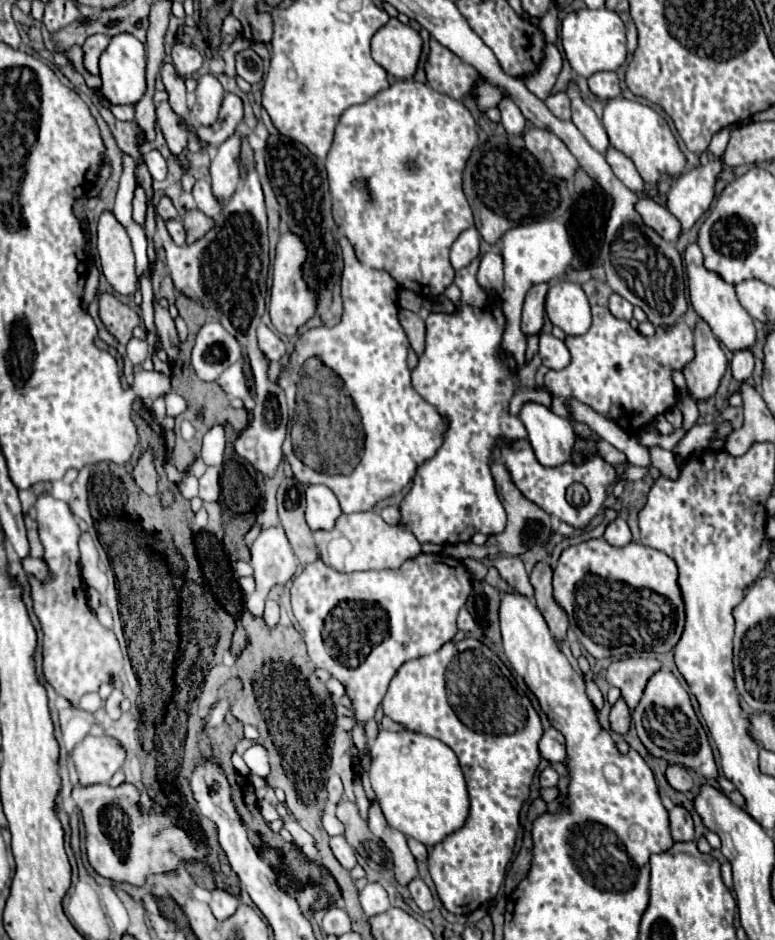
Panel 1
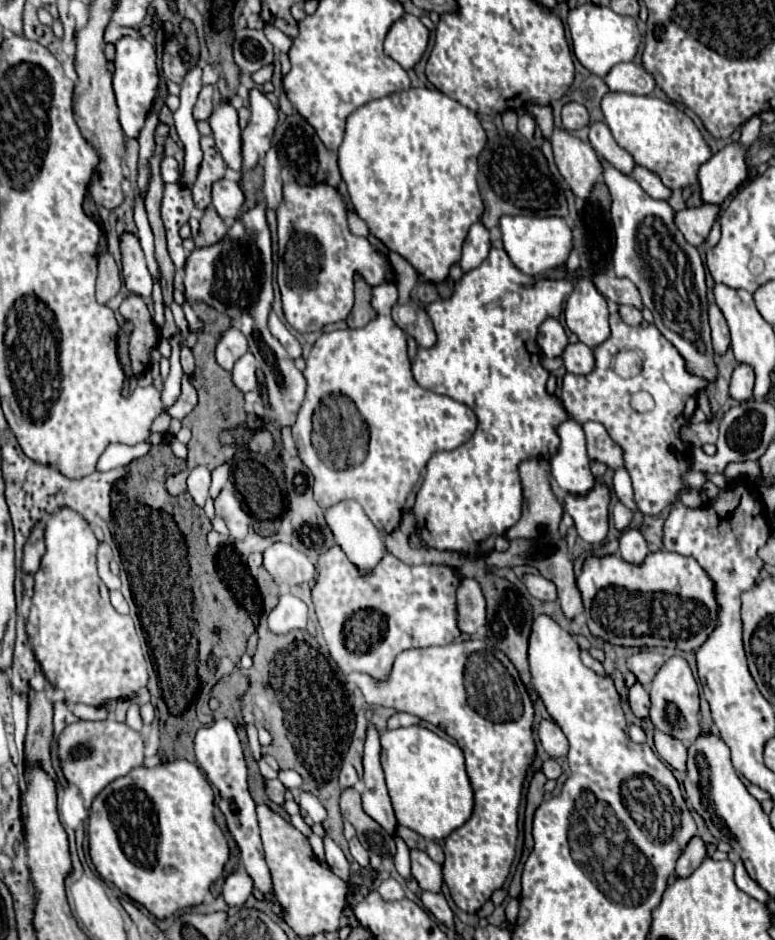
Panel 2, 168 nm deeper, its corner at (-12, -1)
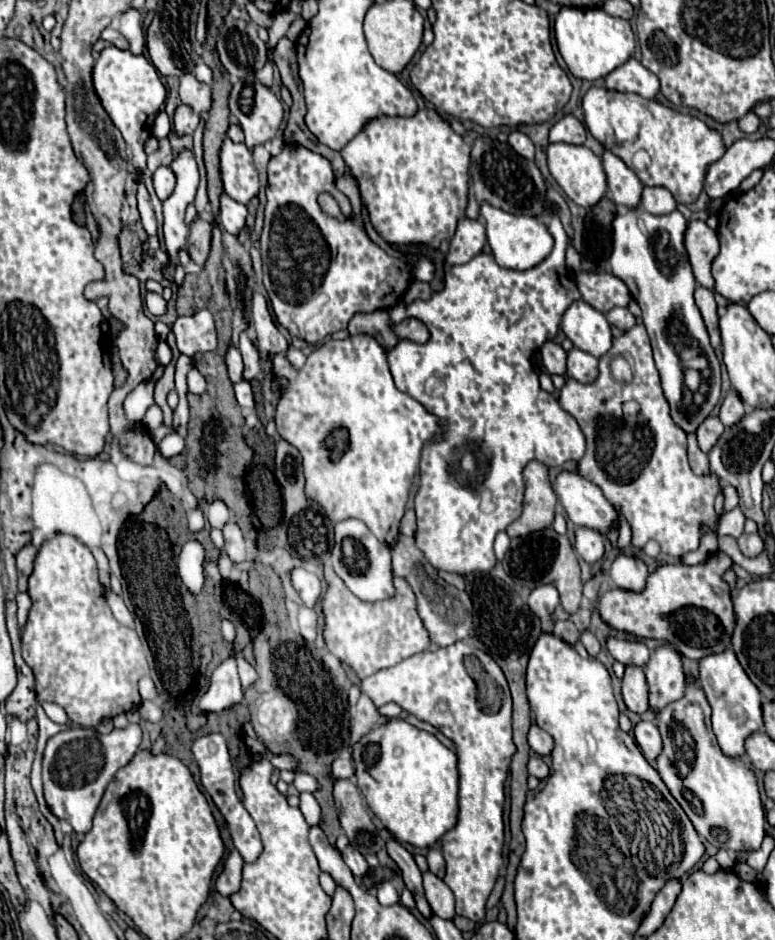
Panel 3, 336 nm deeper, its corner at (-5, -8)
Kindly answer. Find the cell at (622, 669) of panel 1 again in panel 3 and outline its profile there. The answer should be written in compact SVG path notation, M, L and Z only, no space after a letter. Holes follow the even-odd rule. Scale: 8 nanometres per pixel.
M607 637L605 639L609 653L621 661L623 665L645 665L649 661L649 649L641 641L627 641L627 639L617 639L617 637Z

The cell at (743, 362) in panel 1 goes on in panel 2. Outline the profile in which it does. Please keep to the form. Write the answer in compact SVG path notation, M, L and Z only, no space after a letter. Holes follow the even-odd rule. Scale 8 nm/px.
M740 364L734 374L732 374L732 382L730 382L730 396L734 400L748 400L752 396L754 390L754 382L756 382L756 374L752 374L752 366L748 364Z

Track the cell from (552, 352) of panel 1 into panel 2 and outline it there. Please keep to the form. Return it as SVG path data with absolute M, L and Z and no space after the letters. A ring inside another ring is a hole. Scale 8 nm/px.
M584 342L568 344L566 350L562 352L564 368L572 374L588 374L594 368L594 356L592 348L588 348Z

